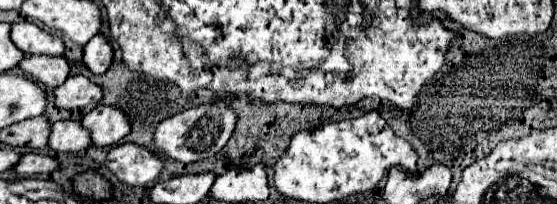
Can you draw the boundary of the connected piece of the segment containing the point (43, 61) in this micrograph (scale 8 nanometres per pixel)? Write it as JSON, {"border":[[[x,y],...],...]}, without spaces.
{"border":[[[46,54],[22,58],[18,70],[32,74],[38,82],[42,82],[48,88],[60,86],[70,74],[70,66],[64,56],[46,56]]]}

